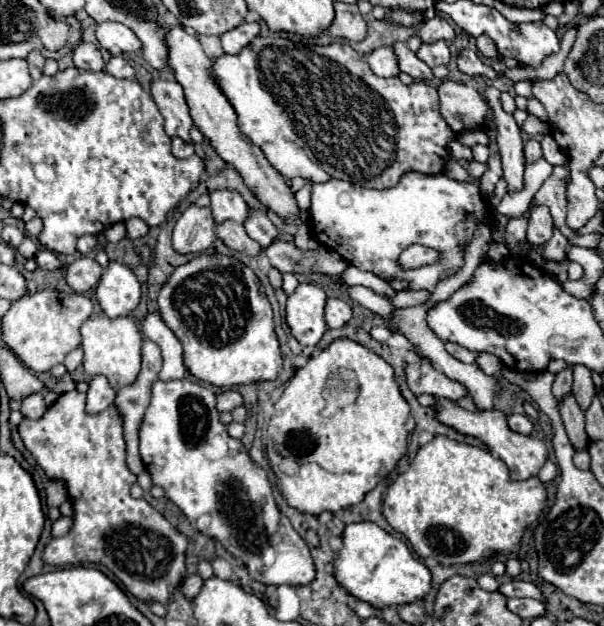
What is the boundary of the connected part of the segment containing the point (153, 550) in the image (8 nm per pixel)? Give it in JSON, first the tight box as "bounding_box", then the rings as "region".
{"bounding_box":[19,392,187,604],"region":[[[83,392],[61,394],[55,404],[51,404],[43,418],[29,420],[23,418],[19,424],[19,434],[27,450],[35,456],[39,466],[49,478],[63,480],[73,504],[73,528],[61,538],[53,538],[43,552],[43,560],[53,566],[65,564],[101,564],[111,570],[125,586],[125,590],[141,600],[157,600],[167,604],[177,584],[185,578],[185,550],[187,538],[173,528],[163,514],[159,514],[145,498],[133,498],[131,486],[137,476],[125,464],[125,440],[123,440],[123,416],[111,406],[99,414],[89,414],[85,410],[87,396]]]}

